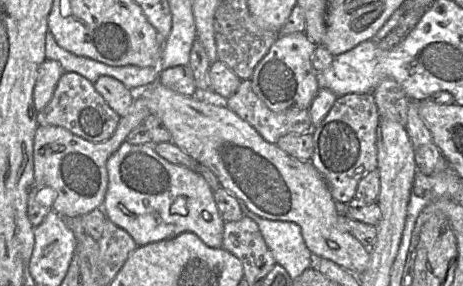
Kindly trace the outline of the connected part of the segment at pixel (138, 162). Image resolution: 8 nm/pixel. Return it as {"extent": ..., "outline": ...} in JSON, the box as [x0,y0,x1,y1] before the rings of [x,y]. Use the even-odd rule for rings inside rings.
{"extent":[102,141,225,248],"outline":[[[124,141],[120,145],[120,147],[109,157],[106,167],[108,173],[108,186],[102,209],[106,214],[107,218],[111,220],[116,226],[127,231],[138,246],[143,246],[149,243],[158,242],[162,240],[172,239],[183,232],[192,232],[196,234],[207,246],[211,248],[222,248],[225,221],[221,217],[217,208],[214,199],[214,191],[208,185],[203,176],[200,175],[197,171],[195,171],[195,169],[176,165],[169,162],[155,151],[154,145],[152,144],[131,144],[128,141]]]}

